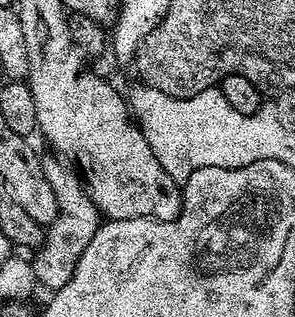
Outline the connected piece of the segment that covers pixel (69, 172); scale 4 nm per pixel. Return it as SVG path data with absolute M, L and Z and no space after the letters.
M51 159L55 160L43 160L43 173L45 178L49 178L49 186L53 186L53 194L57 194L59 213L51 224L46 225L43 243L33 256L35 279L42 287L44 284L47 290L65 286L65 282L73 278L73 270L77 270L77 262L81 254L85 254L85 246L93 242L93 234L97 234L101 223L99 208L92 202L80 173L62 159Z

